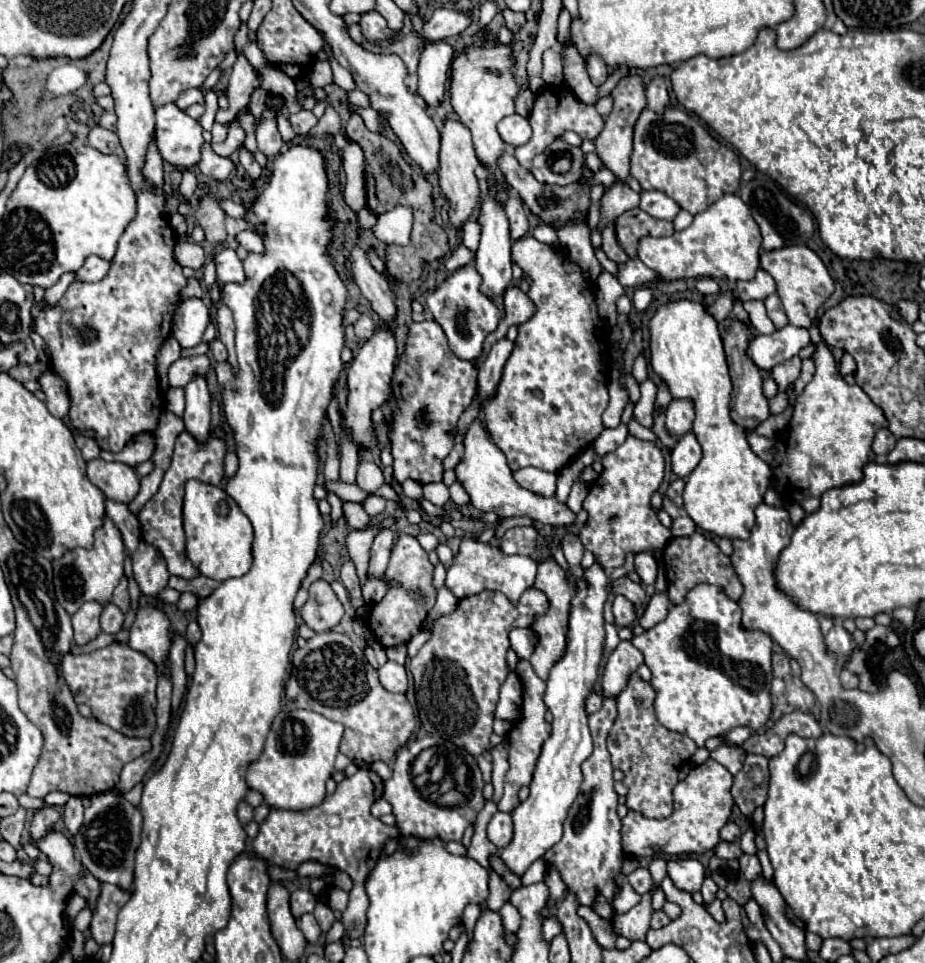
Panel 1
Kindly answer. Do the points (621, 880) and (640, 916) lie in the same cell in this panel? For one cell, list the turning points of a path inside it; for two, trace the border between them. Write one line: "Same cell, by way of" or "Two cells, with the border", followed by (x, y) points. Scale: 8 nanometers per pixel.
Two cells, with the border (615, 915), (623, 915), (630, 911), (632, 907), (636, 907), (642, 900), (642, 896)

